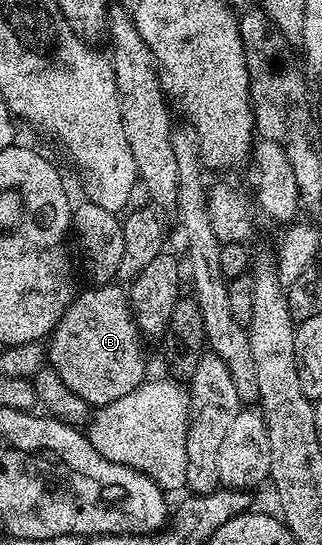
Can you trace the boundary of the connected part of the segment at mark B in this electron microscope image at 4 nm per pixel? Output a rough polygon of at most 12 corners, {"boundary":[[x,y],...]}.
{"boundary":[[125,287],[81,289],[47,365],[92,408],[146,381]]}

